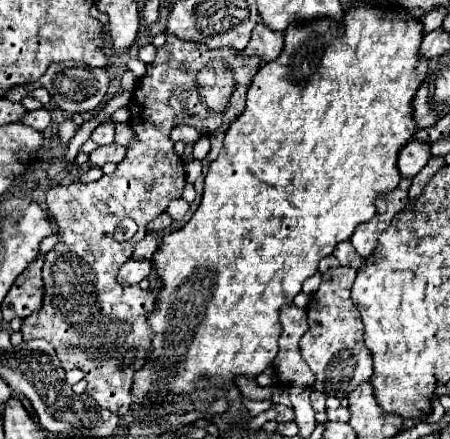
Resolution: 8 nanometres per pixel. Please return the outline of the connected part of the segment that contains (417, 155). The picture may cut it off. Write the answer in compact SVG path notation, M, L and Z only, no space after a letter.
M409 141L399 151L397 169L399 169L401 177L413 179L413 175L417 175L425 167L427 161L429 161L429 145L421 143L421 141Z

